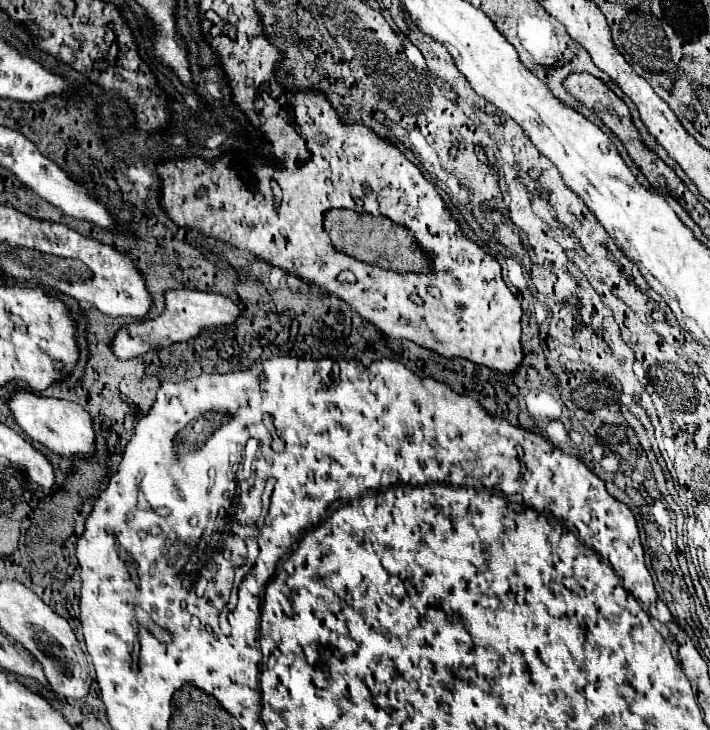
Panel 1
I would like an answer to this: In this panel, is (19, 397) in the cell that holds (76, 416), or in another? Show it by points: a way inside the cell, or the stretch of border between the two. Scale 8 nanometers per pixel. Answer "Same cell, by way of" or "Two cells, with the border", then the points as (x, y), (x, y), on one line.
Same cell, by way of (46, 417)

